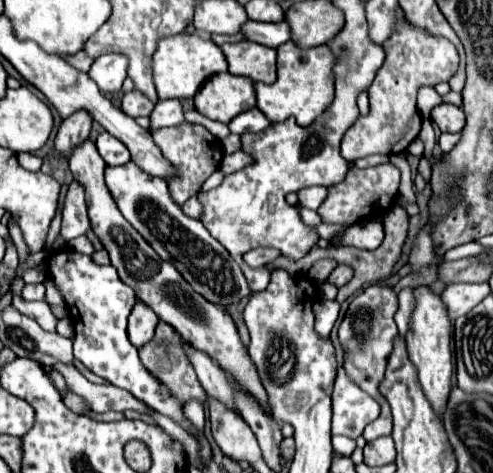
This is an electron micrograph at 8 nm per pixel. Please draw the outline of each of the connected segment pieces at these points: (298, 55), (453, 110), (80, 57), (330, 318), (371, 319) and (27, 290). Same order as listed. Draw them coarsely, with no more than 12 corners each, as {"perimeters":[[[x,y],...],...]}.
{"perimeters":[[[328,45],[278,47],[278,79],[256,83],[274,123],[308,127],[334,97]],[[448,103],[434,107],[430,119],[442,133],[466,125],[464,111]],[[84,51],[62,55],[72,67],[86,73],[92,59]],[[336,301],[314,303],[314,329],[328,339],[340,305]],[[370,285],[338,327],[344,371],[382,405],[362,433],[392,433],[378,387],[398,329],[392,289]],[[44,283],[24,285],[22,297],[26,301],[44,299]]]}

